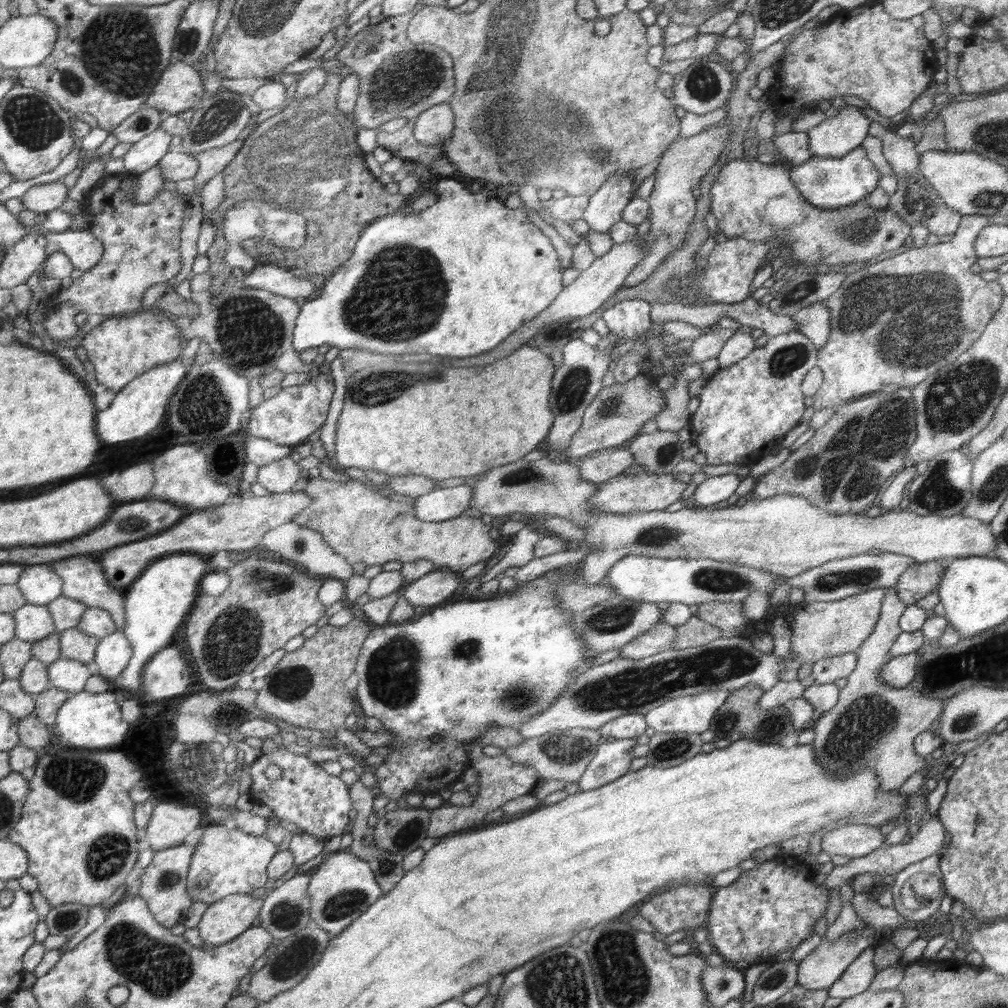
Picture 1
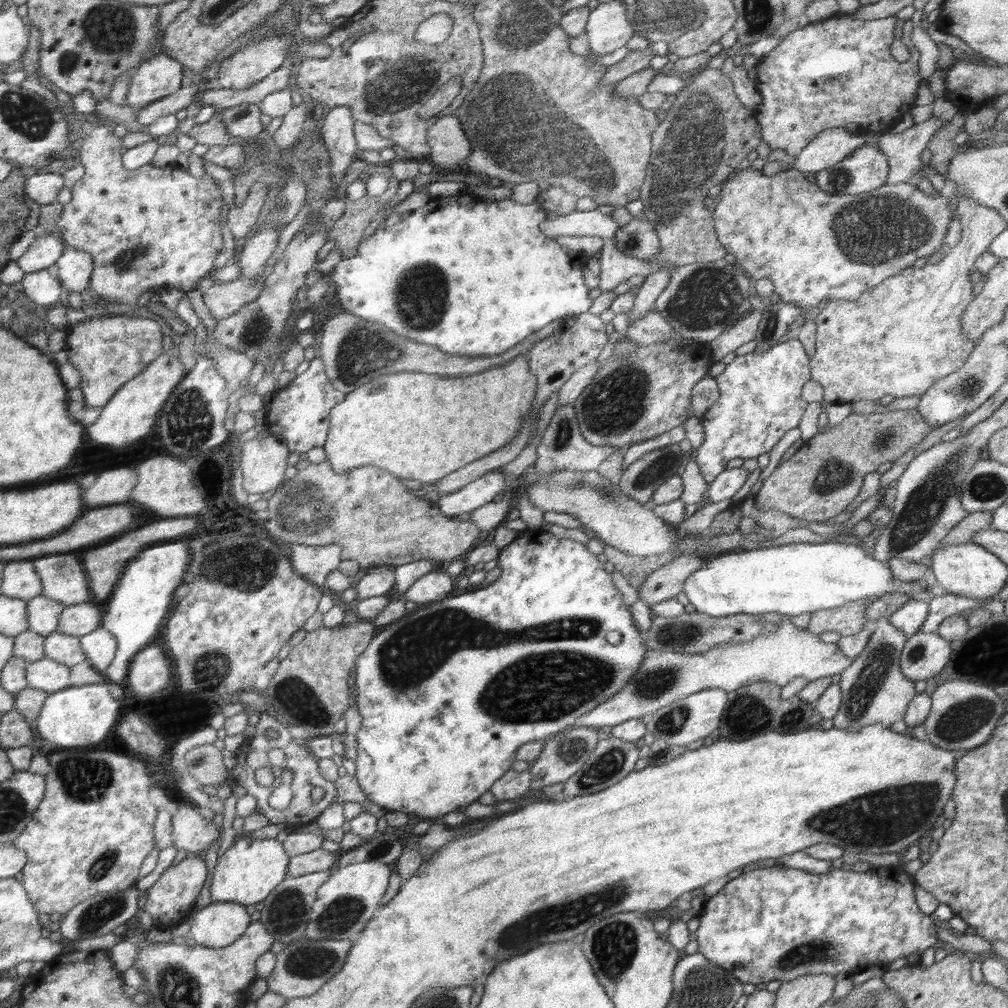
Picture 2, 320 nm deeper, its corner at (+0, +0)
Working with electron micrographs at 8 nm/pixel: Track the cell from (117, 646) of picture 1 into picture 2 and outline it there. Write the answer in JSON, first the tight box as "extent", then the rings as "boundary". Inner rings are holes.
{"extent":[80,626,118,672],"boundary":[[[100,626],[90,634],[80,637],[80,647],[85,657],[92,661],[93,667],[103,672],[112,662],[118,644],[114,635]]]}

